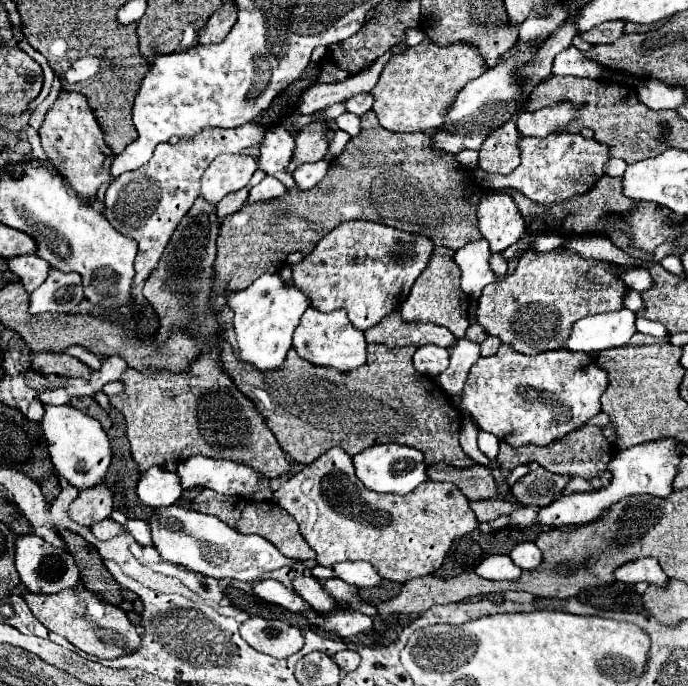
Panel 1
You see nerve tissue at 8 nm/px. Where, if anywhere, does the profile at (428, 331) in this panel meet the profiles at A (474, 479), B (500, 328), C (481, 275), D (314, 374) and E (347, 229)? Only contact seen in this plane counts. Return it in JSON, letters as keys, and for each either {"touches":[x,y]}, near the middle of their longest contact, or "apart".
{"A":"apart","B":"apart","C":"apart","D":{"touches":[394,346]},"E":{"touches":[381,320]}}

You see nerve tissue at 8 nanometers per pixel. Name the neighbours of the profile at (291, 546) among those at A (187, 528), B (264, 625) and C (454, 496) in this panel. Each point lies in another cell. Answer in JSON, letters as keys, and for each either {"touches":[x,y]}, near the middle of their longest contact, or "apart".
{"A":{"touches":[269,542]},"B":"apart","C":{"touches":[298,526]}}

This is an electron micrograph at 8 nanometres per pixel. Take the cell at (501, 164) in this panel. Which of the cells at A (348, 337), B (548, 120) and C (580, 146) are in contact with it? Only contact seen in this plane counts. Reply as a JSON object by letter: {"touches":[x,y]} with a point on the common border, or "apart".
{"A":"apart","B":{"touches":[516,124]},"C":{"touches":[512,170]}}

